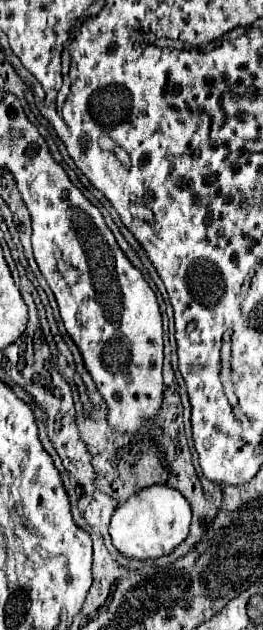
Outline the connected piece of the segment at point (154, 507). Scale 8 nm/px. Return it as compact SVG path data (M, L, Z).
M151 485L131 495L125 503L121 503L111 517L111 539L117 551L129 559L157 559L169 555L179 543L183 543L189 535L191 523L191 507L187 499L167 487L167 485Z

